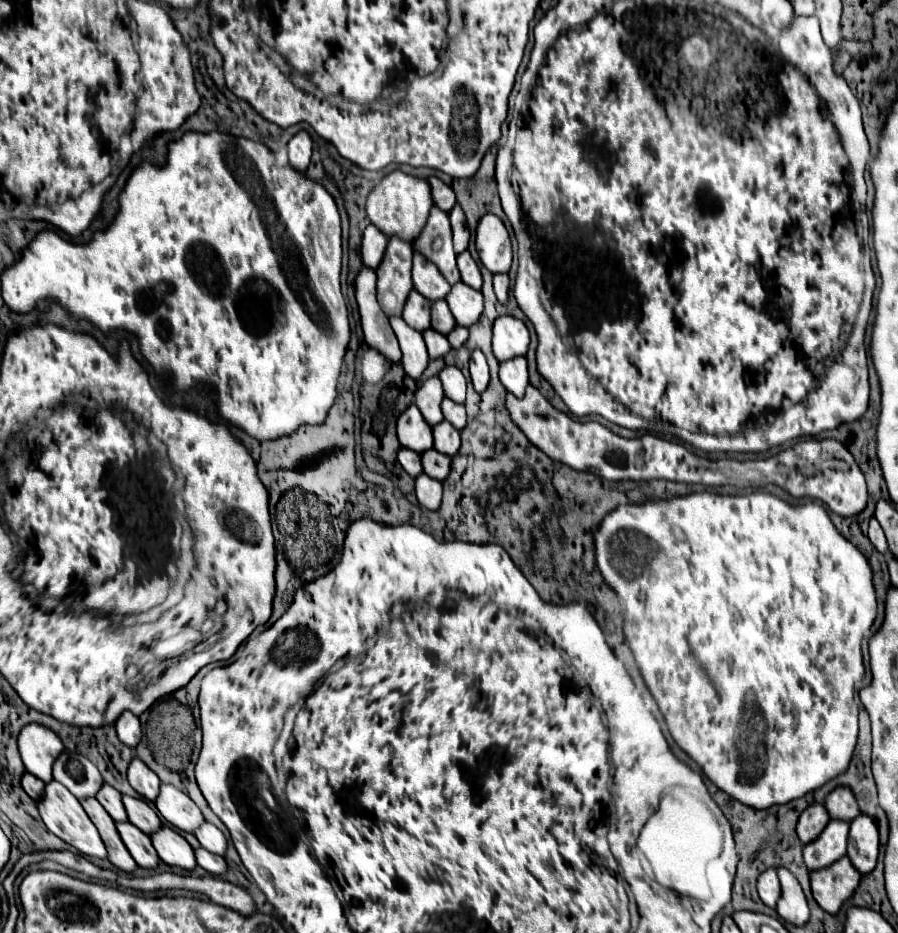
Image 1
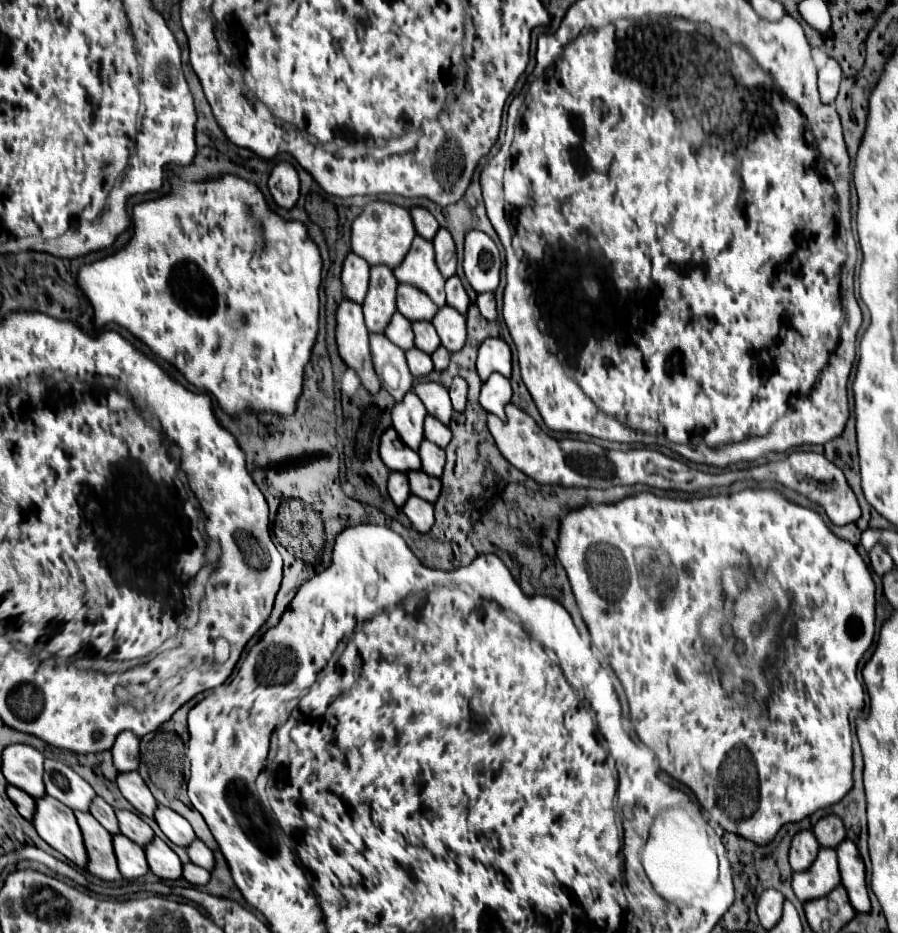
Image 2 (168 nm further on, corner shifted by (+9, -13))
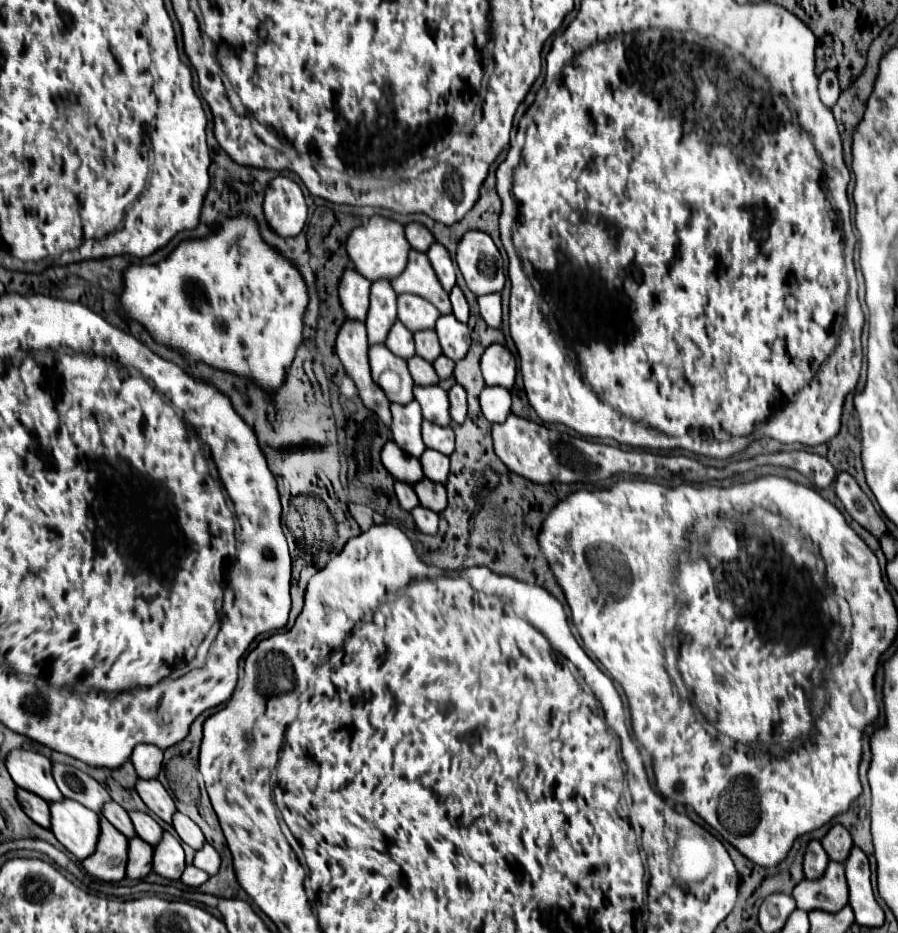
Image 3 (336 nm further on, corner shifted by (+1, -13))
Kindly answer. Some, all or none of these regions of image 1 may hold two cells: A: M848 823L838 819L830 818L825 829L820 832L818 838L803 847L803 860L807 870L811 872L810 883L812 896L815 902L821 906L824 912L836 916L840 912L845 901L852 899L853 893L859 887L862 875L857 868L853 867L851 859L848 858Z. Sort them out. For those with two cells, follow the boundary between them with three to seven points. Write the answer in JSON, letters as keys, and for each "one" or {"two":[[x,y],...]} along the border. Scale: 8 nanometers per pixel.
{"A":{"two":[[846,855],[841,856],[826,867],[814,870],[811,873]]}}

